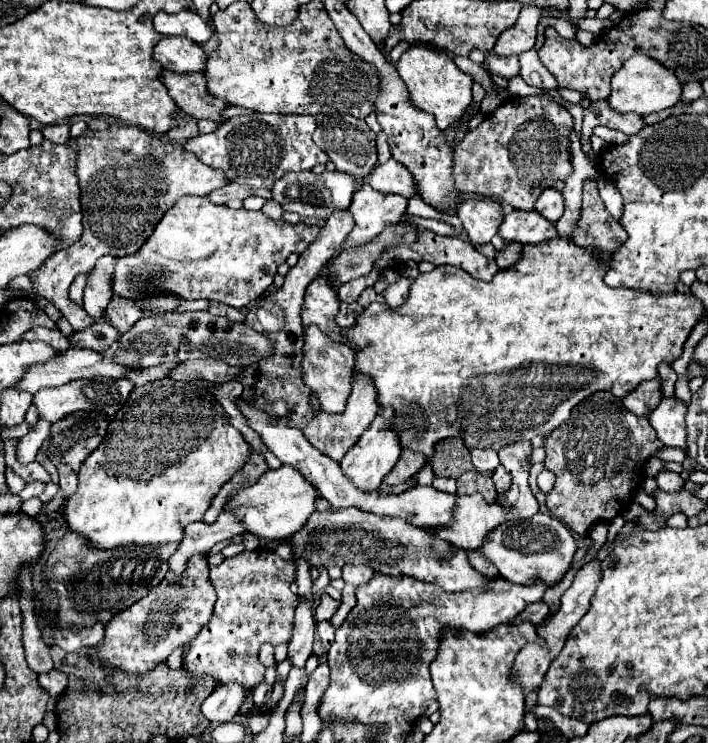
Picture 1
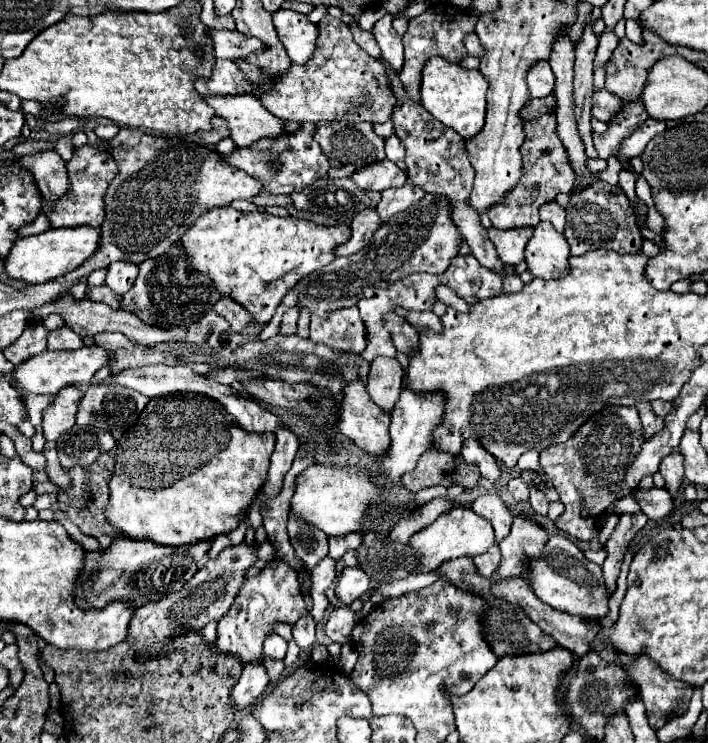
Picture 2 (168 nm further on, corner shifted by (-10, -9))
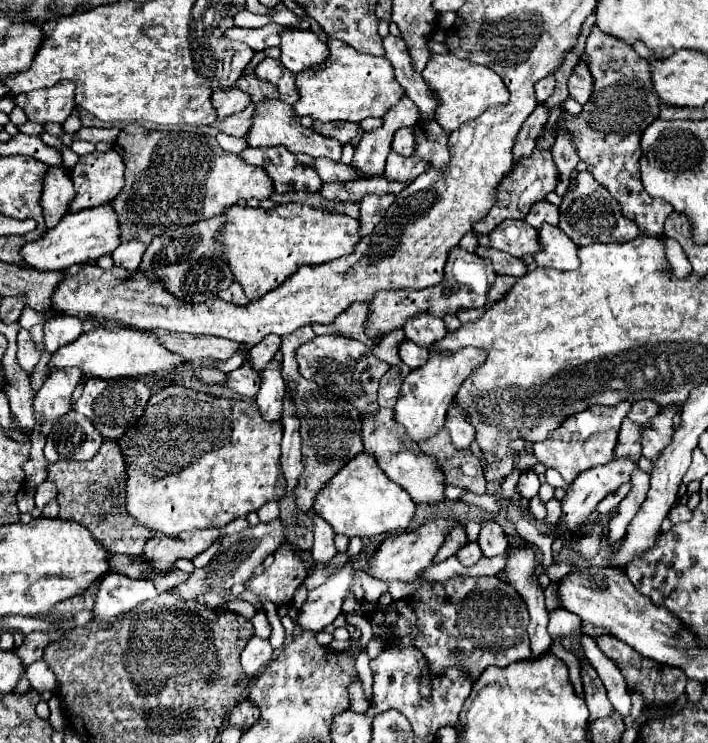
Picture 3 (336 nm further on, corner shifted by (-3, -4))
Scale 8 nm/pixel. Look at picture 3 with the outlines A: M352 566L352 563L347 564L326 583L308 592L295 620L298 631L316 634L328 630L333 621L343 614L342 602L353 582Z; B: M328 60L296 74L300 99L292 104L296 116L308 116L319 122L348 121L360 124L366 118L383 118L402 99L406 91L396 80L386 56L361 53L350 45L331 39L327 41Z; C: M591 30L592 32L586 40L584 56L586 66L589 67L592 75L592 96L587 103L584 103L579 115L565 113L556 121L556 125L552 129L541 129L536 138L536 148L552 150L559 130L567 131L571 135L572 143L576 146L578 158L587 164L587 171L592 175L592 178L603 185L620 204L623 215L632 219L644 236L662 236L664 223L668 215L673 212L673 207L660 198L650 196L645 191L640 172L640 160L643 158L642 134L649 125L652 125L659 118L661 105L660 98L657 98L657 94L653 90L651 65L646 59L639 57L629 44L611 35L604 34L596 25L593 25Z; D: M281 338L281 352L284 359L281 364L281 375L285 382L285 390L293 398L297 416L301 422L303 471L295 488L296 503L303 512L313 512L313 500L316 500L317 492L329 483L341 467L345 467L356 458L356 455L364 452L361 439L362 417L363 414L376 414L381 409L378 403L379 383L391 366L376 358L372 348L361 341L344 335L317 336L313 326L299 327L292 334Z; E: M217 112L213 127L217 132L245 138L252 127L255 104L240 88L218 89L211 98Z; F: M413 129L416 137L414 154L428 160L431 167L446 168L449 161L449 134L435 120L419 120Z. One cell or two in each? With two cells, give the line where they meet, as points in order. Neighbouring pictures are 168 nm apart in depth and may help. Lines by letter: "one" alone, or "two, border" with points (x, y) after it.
A: one
B: one
C: one
D: two, border (317, 336), (305, 341), (295, 351), (298, 371), (305, 378), (346, 399), (362, 414)
E: two, border (253, 103), (250, 103), (239, 112), (217, 120)
F: one

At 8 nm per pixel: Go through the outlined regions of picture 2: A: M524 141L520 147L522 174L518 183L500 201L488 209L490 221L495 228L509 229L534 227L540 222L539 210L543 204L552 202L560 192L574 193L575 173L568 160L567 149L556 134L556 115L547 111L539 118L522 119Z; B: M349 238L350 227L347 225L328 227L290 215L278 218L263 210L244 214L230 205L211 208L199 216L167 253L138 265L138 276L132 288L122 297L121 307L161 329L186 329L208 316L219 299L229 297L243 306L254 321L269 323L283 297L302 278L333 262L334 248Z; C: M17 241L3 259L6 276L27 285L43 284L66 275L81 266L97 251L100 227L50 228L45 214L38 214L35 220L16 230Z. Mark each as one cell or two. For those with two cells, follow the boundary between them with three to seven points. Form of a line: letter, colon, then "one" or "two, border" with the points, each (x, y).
A: one
B: two, border (178, 243), (186, 269), (203, 273), (222, 296)
C: two, border (49, 229), (41, 233), (18, 237)

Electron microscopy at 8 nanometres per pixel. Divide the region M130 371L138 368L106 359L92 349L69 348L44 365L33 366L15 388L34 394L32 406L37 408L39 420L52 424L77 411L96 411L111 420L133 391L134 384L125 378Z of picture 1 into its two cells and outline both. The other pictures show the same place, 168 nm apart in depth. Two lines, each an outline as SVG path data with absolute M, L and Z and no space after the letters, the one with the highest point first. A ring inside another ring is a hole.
M69 348L67 351L62 352L58 358L46 362L44 365L33 366L32 370L28 370L28 374L24 376L21 382L17 383L15 388L30 391L34 394L46 388L62 387L66 383L71 383L79 379L121 379L125 378L130 371L138 371L138 368L116 363L116 360L106 359L106 357L92 349Z
M126 378L79 379L62 387L46 388L34 393L32 406L37 408L39 420L49 421L51 424L77 411L96 411L111 420L126 405L133 388L134 384Z

